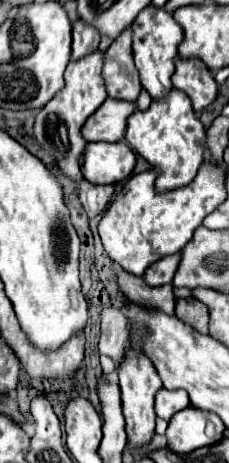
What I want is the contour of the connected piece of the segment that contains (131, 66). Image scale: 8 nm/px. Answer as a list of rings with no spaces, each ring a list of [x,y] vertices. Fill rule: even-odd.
[[[125,28],[125,32],[121,32],[103,54],[103,80],[109,98],[135,102],[141,92],[131,42],[133,32],[131,28]]]

